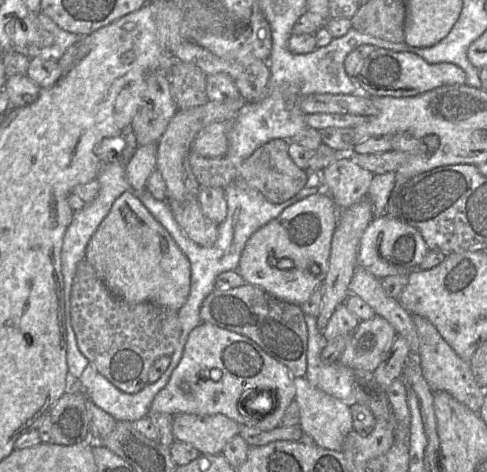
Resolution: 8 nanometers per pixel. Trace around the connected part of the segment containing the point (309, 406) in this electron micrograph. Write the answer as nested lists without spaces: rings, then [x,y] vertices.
[[[293,377],[296,389],[294,401],[300,413],[299,426],[318,446],[341,451],[345,437],[353,429],[350,405],[312,386],[305,377]]]

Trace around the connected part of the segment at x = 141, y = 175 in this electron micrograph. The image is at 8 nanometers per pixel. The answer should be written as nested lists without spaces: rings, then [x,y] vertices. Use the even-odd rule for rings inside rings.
[[[158,145],[140,146],[126,165],[126,178],[133,193],[146,189],[146,182],[156,170]]]

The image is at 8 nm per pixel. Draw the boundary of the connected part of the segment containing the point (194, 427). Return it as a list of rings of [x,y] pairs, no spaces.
[[[179,413],[174,415],[172,422],[172,435],[174,441],[184,442],[196,448],[200,454],[221,454],[225,445],[234,436],[239,435],[240,425],[223,414],[199,416]]]

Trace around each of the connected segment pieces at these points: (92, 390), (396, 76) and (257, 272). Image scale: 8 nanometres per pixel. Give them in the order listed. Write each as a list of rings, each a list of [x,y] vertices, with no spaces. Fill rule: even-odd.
[[[178,343],[173,361],[170,367],[167,369],[166,373],[163,373],[156,382],[151,384],[148,383],[141,391],[136,394],[126,394],[117,389],[96,370],[92,363],[89,363],[86,366],[79,379],[68,377],[68,390],[72,387],[77,387],[78,384],[84,392],[85,396],[90,399],[97,407],[113,417],[116,422],[134,422],[148,415],[150,406],[155,396],[167,385],[173,371],[179,364],[184,351],[184,347],[185,345],[179,345]]]
[[[377,48],[363,62],[358,73],[352,77],[358,90],[370,98],[379,96],[415,96],[442,86],[466,83],[466,74],[452,63],[430,64],[419,55],[407,51]]]
[[[317,193],[299,200],[248,239],[236,271],[246,283],[280,300],[302,305],[323,284],[338,222],[338,207],[329,194]]]

